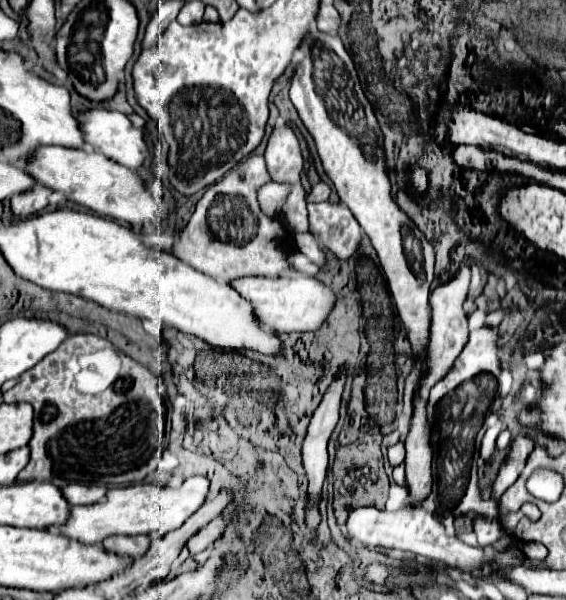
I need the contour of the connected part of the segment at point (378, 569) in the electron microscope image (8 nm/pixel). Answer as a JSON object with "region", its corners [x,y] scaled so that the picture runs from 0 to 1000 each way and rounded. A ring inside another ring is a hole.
{"region":[[[659,940],[659,943],[652,943],[648,967],[659,967],[659,970],[666,970],[666,973],[677,973],[684,960],[687,960],[687,950],[684,950],[677,940]]]}

